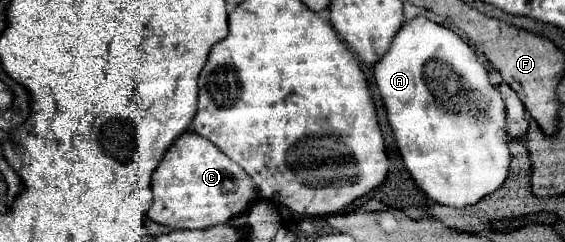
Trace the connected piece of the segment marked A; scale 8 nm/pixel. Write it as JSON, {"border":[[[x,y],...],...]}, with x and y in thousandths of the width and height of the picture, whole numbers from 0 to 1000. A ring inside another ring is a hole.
{"border":[[[731,70],[699,136],[692,202],[664,260],[660,318],[678,401],[704,628],[756,814],[781,847],[823,855],[890,764],[901,707],[901,550],[894,525],[890,417],[862,335],[858,269],[812,145],[756,70]]]}

